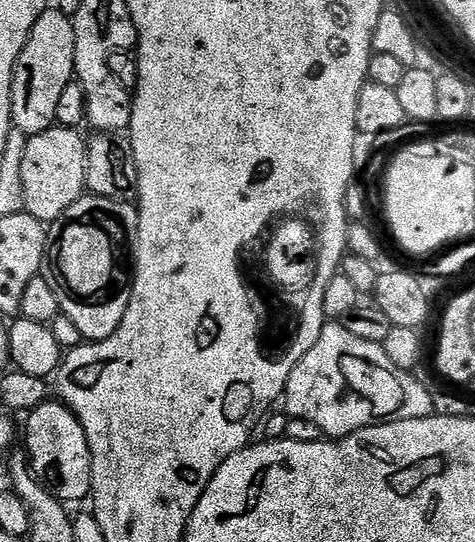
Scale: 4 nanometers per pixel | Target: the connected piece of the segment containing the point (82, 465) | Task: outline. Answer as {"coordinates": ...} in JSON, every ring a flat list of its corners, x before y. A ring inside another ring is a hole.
{"coordinates":[[48,398,36,408,32,408,26,420,27,445,25,445,25,451,32,474,59,500,64,502,86,501,91,495,91,451,89,450,89,438,85,438,85,430,73,414,73,410,69,410,66,404,58,399]]}

